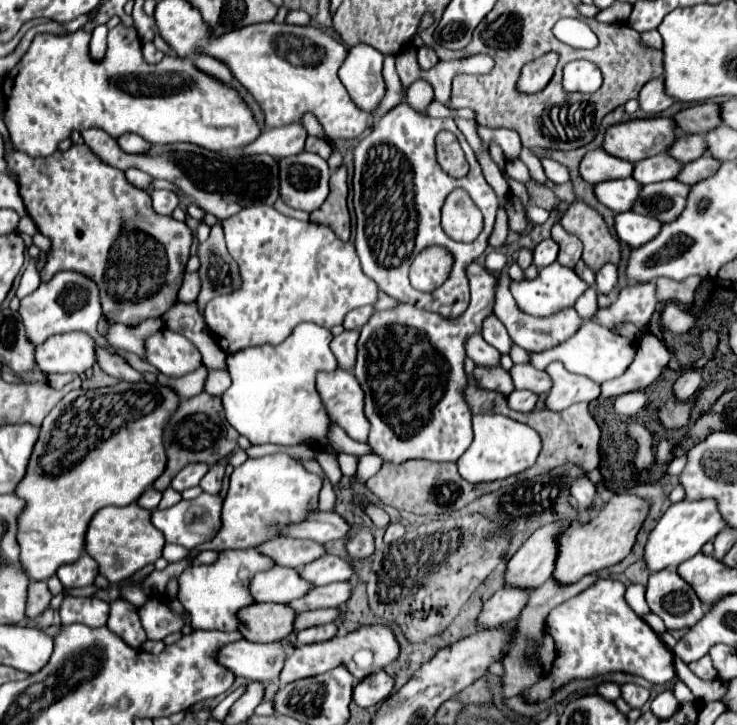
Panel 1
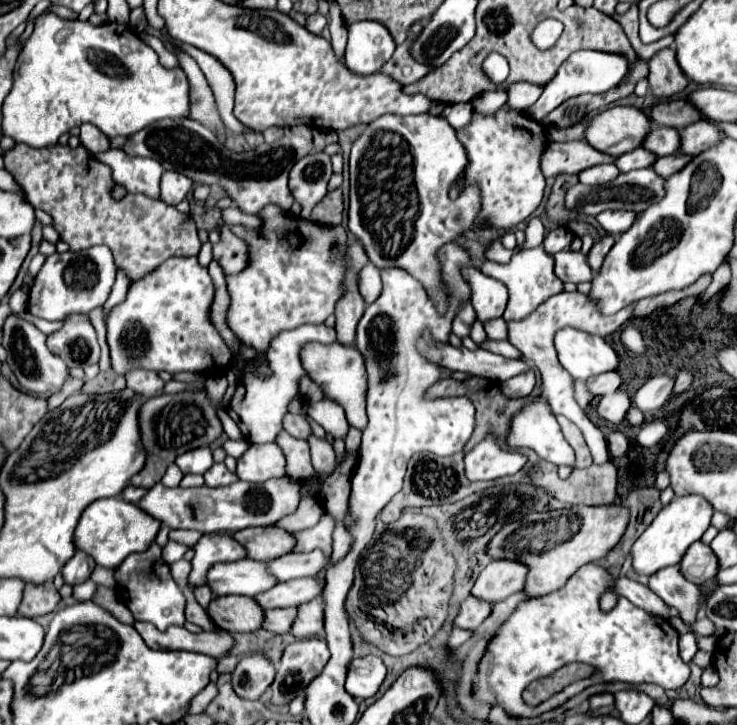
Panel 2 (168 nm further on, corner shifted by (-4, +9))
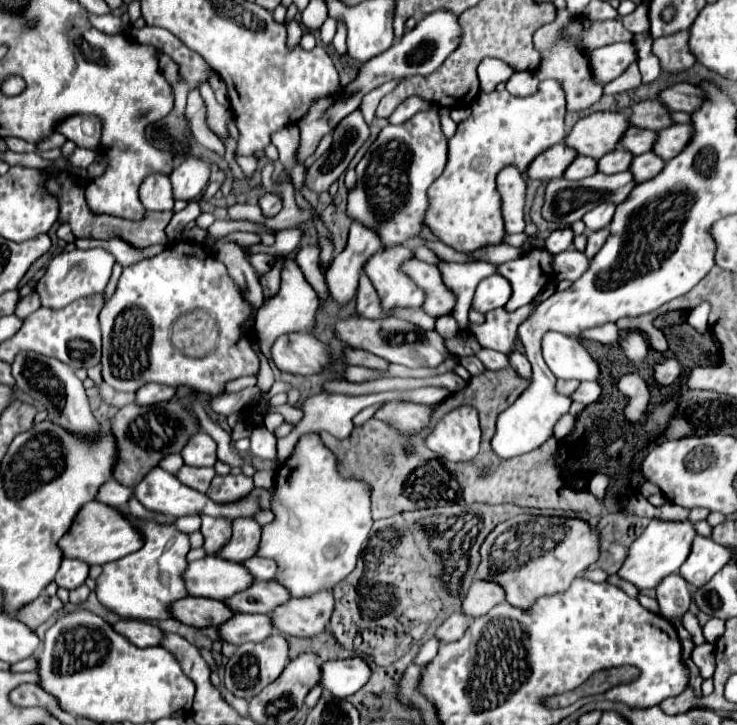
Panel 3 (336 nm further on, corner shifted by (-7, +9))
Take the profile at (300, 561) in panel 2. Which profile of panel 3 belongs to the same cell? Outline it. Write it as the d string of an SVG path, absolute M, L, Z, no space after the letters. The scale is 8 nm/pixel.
M253 556L251 560L245 560L243 566L253 576L253 580L273 580L275 572L277 572L277 564L269 558L261 558L261 556Z

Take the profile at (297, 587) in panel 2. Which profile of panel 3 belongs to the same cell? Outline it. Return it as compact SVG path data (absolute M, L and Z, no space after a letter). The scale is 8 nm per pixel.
M255 580L251 588L245 588L243 592L229 596L225 604L237 614L267 614L273 612L279 604L287 602L289 598L289 592L275 580Z

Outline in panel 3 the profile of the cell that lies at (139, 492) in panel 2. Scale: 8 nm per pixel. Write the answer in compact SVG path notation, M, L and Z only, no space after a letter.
M107 480L103 484L103 488L99 488L95 500L97 502L103 502L103 504L109 504L113 508L125 508L127 506L127 500L131 498L131 494L133 494L133 490L121 486L115 480Z

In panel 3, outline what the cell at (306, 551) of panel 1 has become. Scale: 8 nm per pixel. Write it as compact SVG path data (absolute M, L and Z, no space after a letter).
M253 518L233 520L231 524L233 524L231 540L217 552L217 556L227 558L231 562L243 562L255 556L261 540L261 526Z

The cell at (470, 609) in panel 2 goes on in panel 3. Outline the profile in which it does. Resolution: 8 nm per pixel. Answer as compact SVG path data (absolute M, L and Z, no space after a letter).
M455 612L455 614L451 614L451 616L437 628L435 638L437 638L439 642L459 640L459 638L465 634L465 630L469 628L471 622L473 622L471 616L465 616L465 614L461 614L461 612Z

